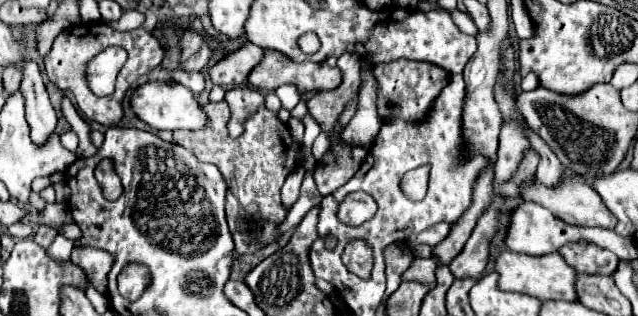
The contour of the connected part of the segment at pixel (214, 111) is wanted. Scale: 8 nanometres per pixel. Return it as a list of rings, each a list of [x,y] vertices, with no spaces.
[[[225,100],[209,102],[203,110],[209,116],[207,126],[193,132],[183,130],[181,146],[191,150],[201,162],[211,162],[221,170],[229,186],[227,222],[235,240],[235,250],[239,254],[253,254],[267,242],[275,240],[277,224],[287,216],[287,210],[281,204],[281,186],[301,160],[299,146],[291,140],[287,126],[277,118],[277,114],[269,112],[265,106],[261,106],[257,114],[245,122],[245,132],[239,138],[231,138],[227,134],[229,106]]]

